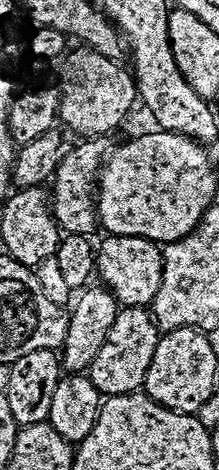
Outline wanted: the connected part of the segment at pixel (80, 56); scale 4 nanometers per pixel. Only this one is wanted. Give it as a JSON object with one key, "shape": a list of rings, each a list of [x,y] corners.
{"shape":[[[83,46],[69,51],[59,61],[58,83],[60,85],[60,108],[58,120],[65,124],[72,132],[77,132],[80,138],[104,138],[107,132],[112,132],[128,116],[132,107],[137,107],[138,97],[136,95],[136,78],[121,61],[111,60],[98,54],[98,50],[90,50]]]}

